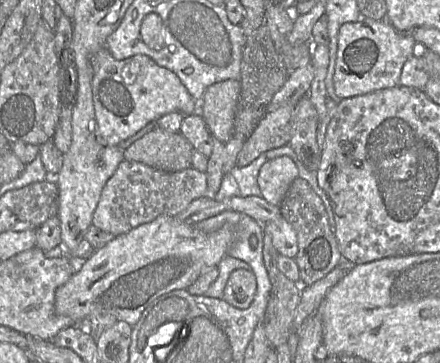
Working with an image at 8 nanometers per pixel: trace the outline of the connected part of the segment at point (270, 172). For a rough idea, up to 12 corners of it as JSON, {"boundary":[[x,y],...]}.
{"boundary":[[289,156],[266,161],[261,196],[279,206],[299,176]]}

